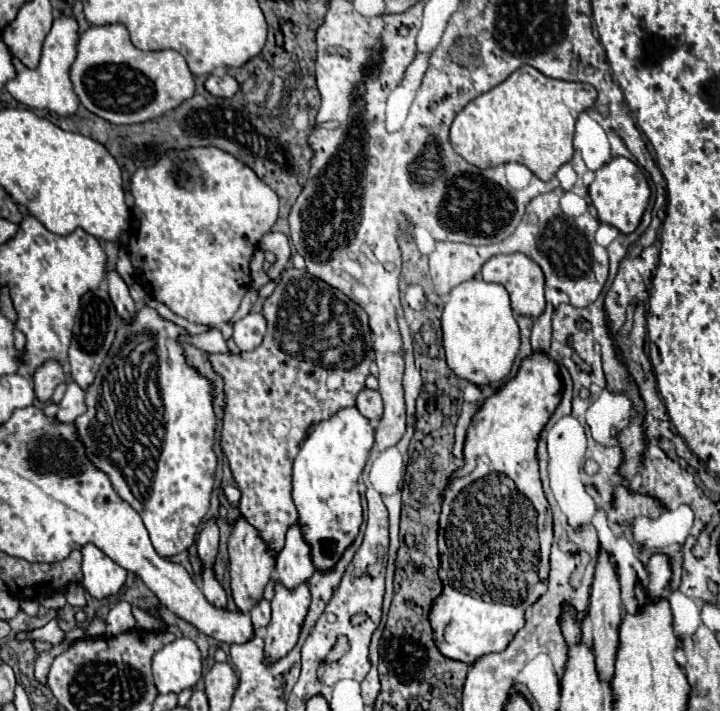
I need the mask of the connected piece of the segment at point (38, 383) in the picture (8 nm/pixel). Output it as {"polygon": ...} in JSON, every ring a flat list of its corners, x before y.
{"polygon":[[46,362,34,374,34,392,40,402,48,402,52,398,54,388,64,380,64,370,58,362]]}

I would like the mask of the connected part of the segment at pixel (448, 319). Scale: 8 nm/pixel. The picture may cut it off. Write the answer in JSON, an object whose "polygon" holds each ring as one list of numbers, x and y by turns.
{"polygon":[[472,278,462,282,446,296,442,312,442,332,446,364,458,376,476,386,492,384,508,376,520,348,520,330,510,310,510,298,504,286]]}

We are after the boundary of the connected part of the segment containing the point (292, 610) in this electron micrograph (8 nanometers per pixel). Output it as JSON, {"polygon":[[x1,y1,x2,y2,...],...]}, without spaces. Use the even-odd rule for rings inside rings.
{"polygon":[[276,582,270,606,272,606,272,620,264,628,264,642,268,660,276,660,288,654,288,650,292,650,298,640,300,626,310,606,308,584,300,584,290,590,280,582]]}

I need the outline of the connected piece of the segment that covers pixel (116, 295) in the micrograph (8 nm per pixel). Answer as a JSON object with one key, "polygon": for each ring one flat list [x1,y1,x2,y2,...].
{"polygon":[[112,270,112,272,106,274,106,280,108,280,110,298,112,298,112,302,114,302,116,310,118,310,118,314,120,314,120,318,124,318,124,320,132,318,132,314,136,314,138,306,136,306,136,302,132,300,132,296,130,296,130,292,128,292,128,286,126,286,126,282,122,280,122,276,120,276,116,270]]}

